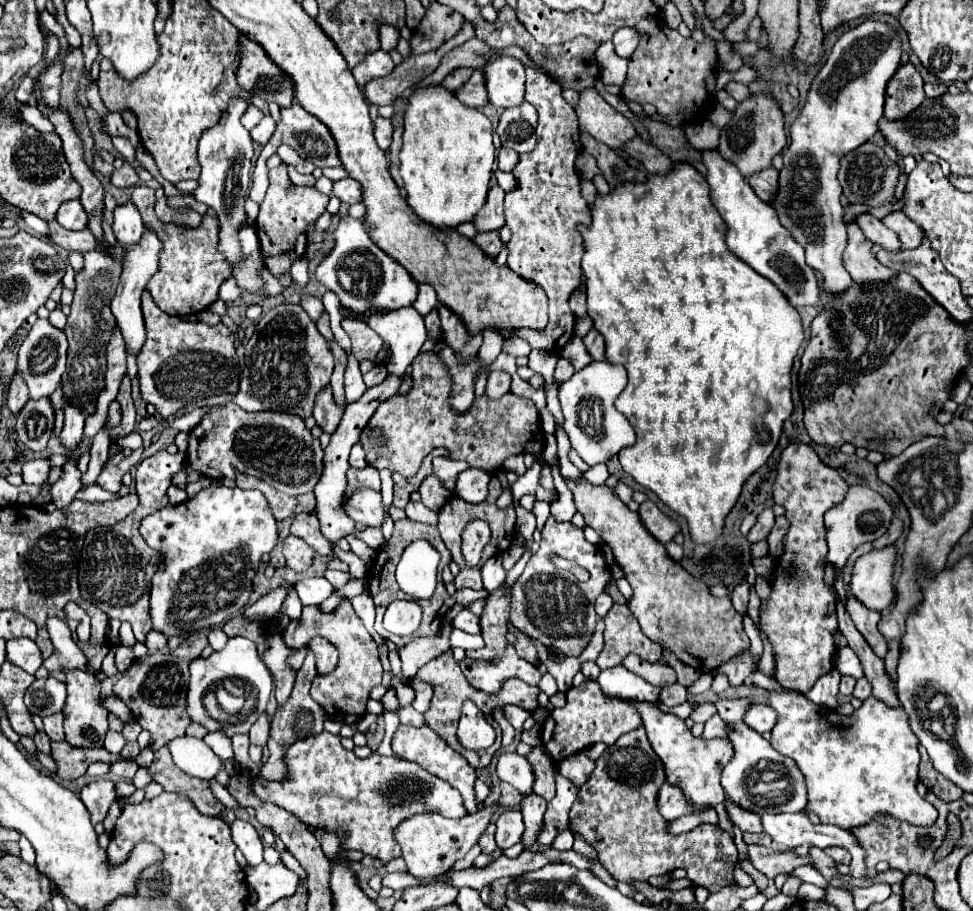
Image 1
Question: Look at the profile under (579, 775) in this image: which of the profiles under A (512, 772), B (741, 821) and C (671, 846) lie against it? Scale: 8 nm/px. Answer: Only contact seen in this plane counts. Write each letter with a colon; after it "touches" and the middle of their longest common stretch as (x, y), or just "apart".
A: apart
B: apart
C: touches (589, 775)

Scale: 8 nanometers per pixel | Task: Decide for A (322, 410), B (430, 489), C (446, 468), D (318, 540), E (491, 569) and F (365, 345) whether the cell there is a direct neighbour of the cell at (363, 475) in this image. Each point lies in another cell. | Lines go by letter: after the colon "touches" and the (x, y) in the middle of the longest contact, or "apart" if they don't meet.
A: apart
B: apart
C: apart
D: apart
E: apart
F: apart

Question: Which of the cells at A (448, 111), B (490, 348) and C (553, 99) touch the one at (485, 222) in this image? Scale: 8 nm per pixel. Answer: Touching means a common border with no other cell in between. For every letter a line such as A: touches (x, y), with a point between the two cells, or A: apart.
A: touches (483, 206)
B: apart
C: touches (503, 209)

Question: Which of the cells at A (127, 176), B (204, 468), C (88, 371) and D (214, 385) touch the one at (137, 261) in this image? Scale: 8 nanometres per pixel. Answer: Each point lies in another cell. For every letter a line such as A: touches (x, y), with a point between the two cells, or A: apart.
A: apart
B: apart
C: touches (113, 296)
D: touches (143, 322)

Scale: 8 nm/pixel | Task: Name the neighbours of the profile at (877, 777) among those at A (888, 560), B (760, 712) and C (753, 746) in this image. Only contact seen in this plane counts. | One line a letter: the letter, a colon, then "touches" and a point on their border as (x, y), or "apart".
A: apart
B: touches (775, 716)
C: touches (797, 767)

